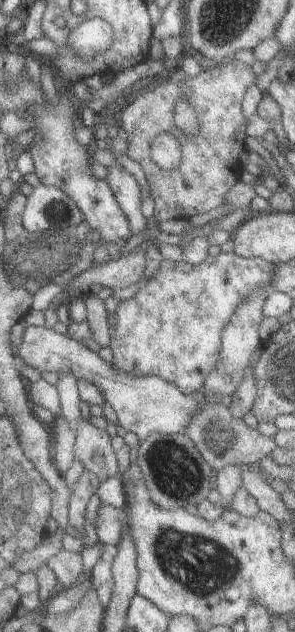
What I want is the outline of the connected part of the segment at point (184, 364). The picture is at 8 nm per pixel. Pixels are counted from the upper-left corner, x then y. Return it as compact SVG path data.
M232 251L229 253L219 253L218 256L209 256L197 265L191 265L184 263L183 261L172 262L167 259L163 259L160 266L152 273L152 276L145 276L140 289L137 290L130 298L121 300L116 307L115 313L117 320L111 325L110 330L110 342L107 344L108 348L112 351L112 362L110 363L116 370L122 371L136 376L154 375L162 377L162 380L174 384L185 395L188 393L198 393L202 381L206 374L210 372L210 369L214 366L217 359L221 330L224 325L229 321L229 318L233 316L235 306L247 295L253 293L258 289L270 289L271 274L273 273L273 264L266 262L258 257L239 257Z

